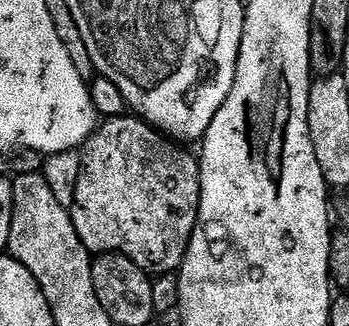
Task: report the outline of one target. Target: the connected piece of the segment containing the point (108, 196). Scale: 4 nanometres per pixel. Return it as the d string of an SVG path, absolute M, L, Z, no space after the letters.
M129 114L110 117L99 126L98 130L84 144L82 155L82 172L80 173L80 185L76 185L76 201L72 208L76 233L80 241L91 253L117 253L126 255L136 265L140 265L143 271L153 273L155 276L169 275L177 272L182 266L186 251L190 248L190 238L199 230L198 210L200 209L200 197L202 196L202 168L199 160L194 159L186 151L181 151L175 140L165 136L157 127L150 126L145 119L133 117Z

